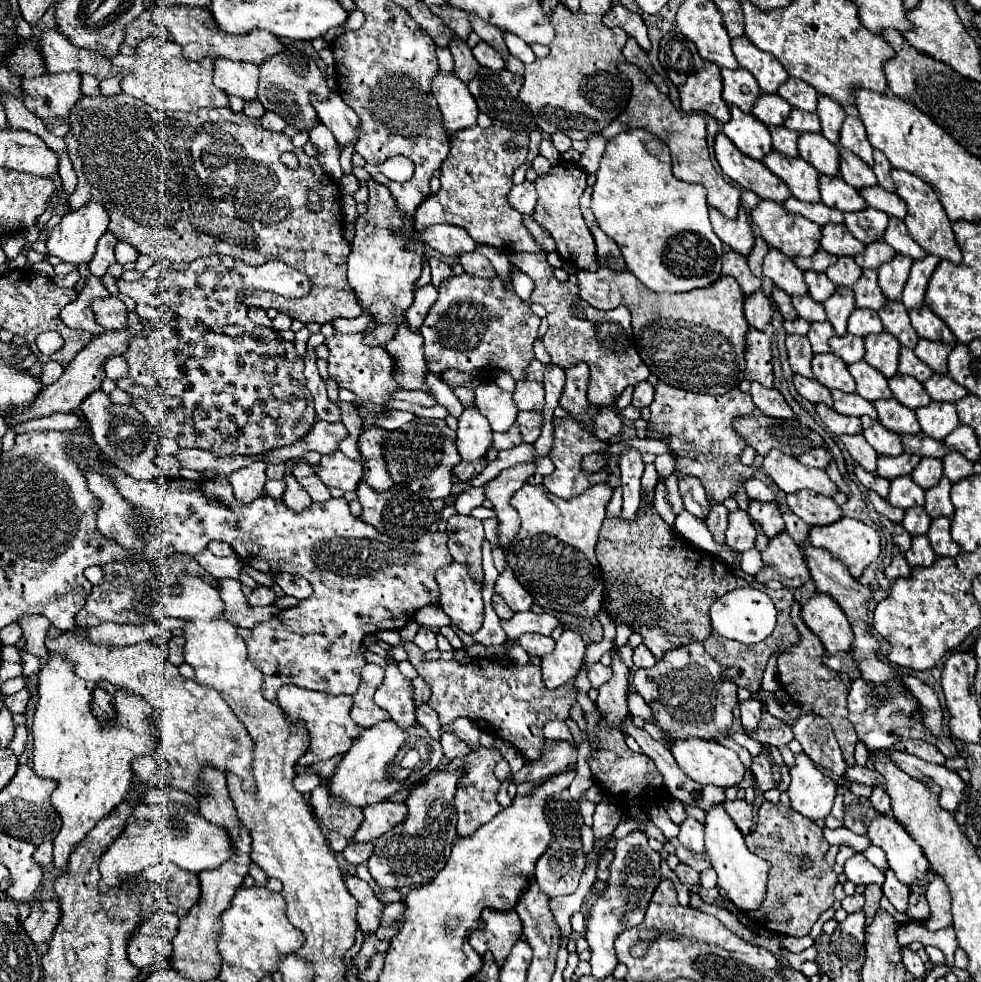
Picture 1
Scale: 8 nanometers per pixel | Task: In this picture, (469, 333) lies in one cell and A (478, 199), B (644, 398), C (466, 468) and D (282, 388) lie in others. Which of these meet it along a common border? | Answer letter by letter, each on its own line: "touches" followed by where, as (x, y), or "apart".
A: apart
B: apart
C: apart
D: apart

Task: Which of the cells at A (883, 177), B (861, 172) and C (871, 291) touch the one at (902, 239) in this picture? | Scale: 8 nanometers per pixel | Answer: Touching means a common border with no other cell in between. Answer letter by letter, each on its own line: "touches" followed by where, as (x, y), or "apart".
A: apart
B: apart
C: apart

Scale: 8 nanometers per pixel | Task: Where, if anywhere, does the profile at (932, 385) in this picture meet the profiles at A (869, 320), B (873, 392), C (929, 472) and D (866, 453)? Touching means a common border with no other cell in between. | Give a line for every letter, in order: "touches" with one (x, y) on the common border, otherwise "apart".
A: apart
B: apart
C: apart
D: apart

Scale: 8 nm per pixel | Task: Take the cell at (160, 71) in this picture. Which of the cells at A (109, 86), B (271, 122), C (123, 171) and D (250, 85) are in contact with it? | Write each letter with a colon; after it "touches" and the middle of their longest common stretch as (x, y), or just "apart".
A: touches (119, 82)
B: apart
C: touches (169, 111)
D: touches (213, 80)

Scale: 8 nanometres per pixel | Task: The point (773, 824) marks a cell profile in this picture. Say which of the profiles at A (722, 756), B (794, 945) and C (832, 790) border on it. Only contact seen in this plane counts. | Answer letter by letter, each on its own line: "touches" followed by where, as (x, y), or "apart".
A: apart
B: touches (793, 936)
C: touches (804, 816)

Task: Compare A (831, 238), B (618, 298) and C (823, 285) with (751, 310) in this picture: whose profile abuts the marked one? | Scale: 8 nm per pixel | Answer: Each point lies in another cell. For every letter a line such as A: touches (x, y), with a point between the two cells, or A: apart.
A: apart
B: touches (743, 311)
C: apart

